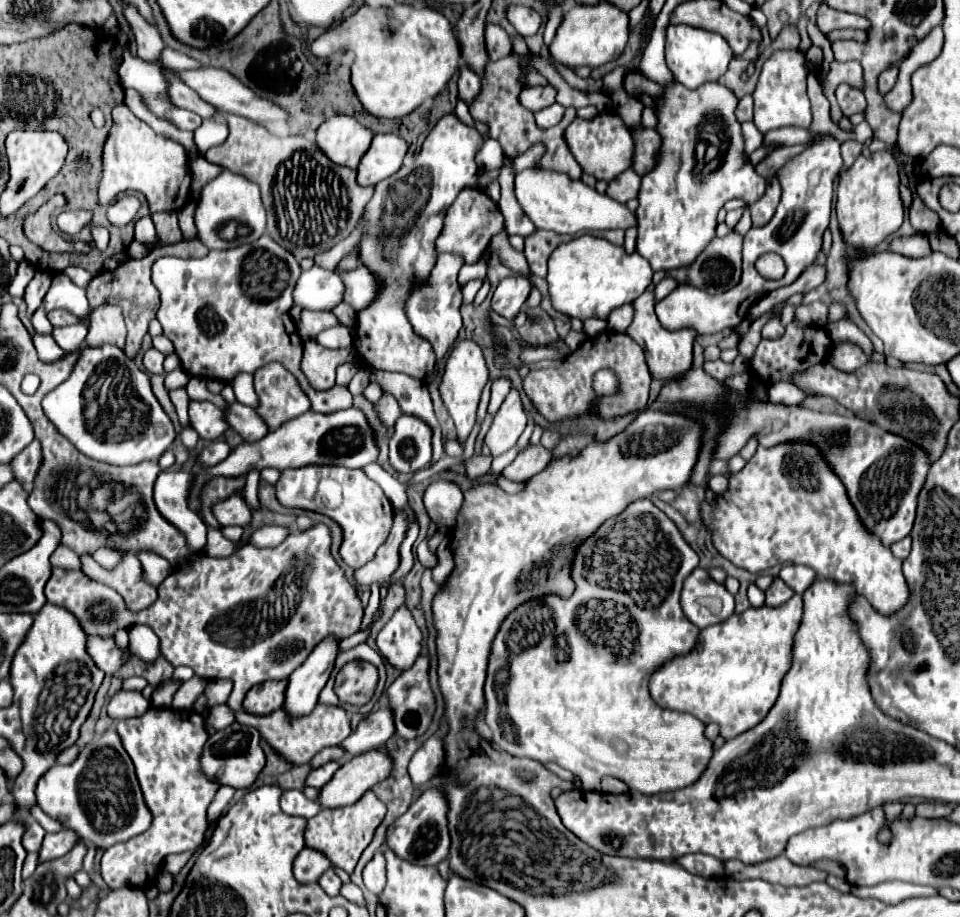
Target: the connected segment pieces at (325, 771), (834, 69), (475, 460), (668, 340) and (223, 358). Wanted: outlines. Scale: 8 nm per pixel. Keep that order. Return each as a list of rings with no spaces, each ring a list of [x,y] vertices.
[[[336,761],[322,765],[320,769],[314,769],[314,771],[308,775],[306,785],[316,787],[316,789],[322,789],[322,787],[332,779],[332,775],[334,775],[338,769],[340,769],[340,763],[336,763]]]
[[[832,61],[830,73],[824,79],[824,95],[830,101],[830,115],[832,115],[832,121],[834,123],[838,123],[838,119],[842,117],[842,111],[840,111],[840,107],[836,103],[836,97],[834,97],[834,89],[840,83],[846,83],[846,85],[852,85],[852,87],[858,87],[858,89],[864,89],[862,65],[858,61],[846,61],[846,63]]]
[[[473,455],[468,459],[464,466],[466,474],[471,478],[475,479],[489,472],[490,465],[492,463],[492,455]]]
[[[646,291],[642,293],[634,303],[634,319],[628,327],[628,335],[642,345],[646,353],[646,363],[650,369],[650,377],[658,379],[662,383],[668,383],[676,377],[682,377],[688,367],[692,367],[692,343],[696,339],[696,333],[692,329],[680,329],[680,331],[668,331],[660,325],[656,313],[654,313],[654,293]]]
[[[262,235],[258,241],[250,245],[240,245],[236,249],[210,251],[202,259],[162,257],[152,265],[152,283],[160,291],[160,309],[156,313],[156,319],[160,321],[164,335],[172,341],[176,355],[182,361],[182,367],[190,375],[198,375],[204,379],[222,379],[226,383],[232,383],[238,373],[254,375],[260,367],[278,361],[290,373],[294,373],[300,389],[304,389],[311,401],[312,411],[334,413],[350,409],[352,393],[347,387],[335,385],[332,389],[318,391],[306,381],[304,373],[300,371],[302,341],[296,333],[294,321],[288,315],[292,307],[292,291],[300,273],[302,269],[294,255],[282,249],[268,235]]]

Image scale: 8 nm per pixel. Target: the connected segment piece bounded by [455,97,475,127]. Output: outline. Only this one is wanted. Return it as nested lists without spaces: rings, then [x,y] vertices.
[[[459,97],[457,99],[457,104],[455,107],[455,115],[461,122],[469,126],[475,127],[475,121],[469,112],[468,106]]]

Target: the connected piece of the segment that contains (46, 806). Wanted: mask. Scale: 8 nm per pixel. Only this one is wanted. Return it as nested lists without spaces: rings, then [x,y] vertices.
[[[110,727],[100,737],[92,739],[74,763],[48,769],[38,781],[36,801],[42,811],[60,821],[62,827],[74,829],[84,841],[104,849],[144,833],[152,823],[132,759],[124,751],[116,727]]]

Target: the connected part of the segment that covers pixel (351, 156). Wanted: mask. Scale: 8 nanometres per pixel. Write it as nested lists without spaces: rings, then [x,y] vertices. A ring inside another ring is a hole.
[[[336,115],[320,125],[316,143],[330,161],[346,167],[358,167],[360,157],[364,157],[372,143],[372,137],[374,133],[354,117]]]

